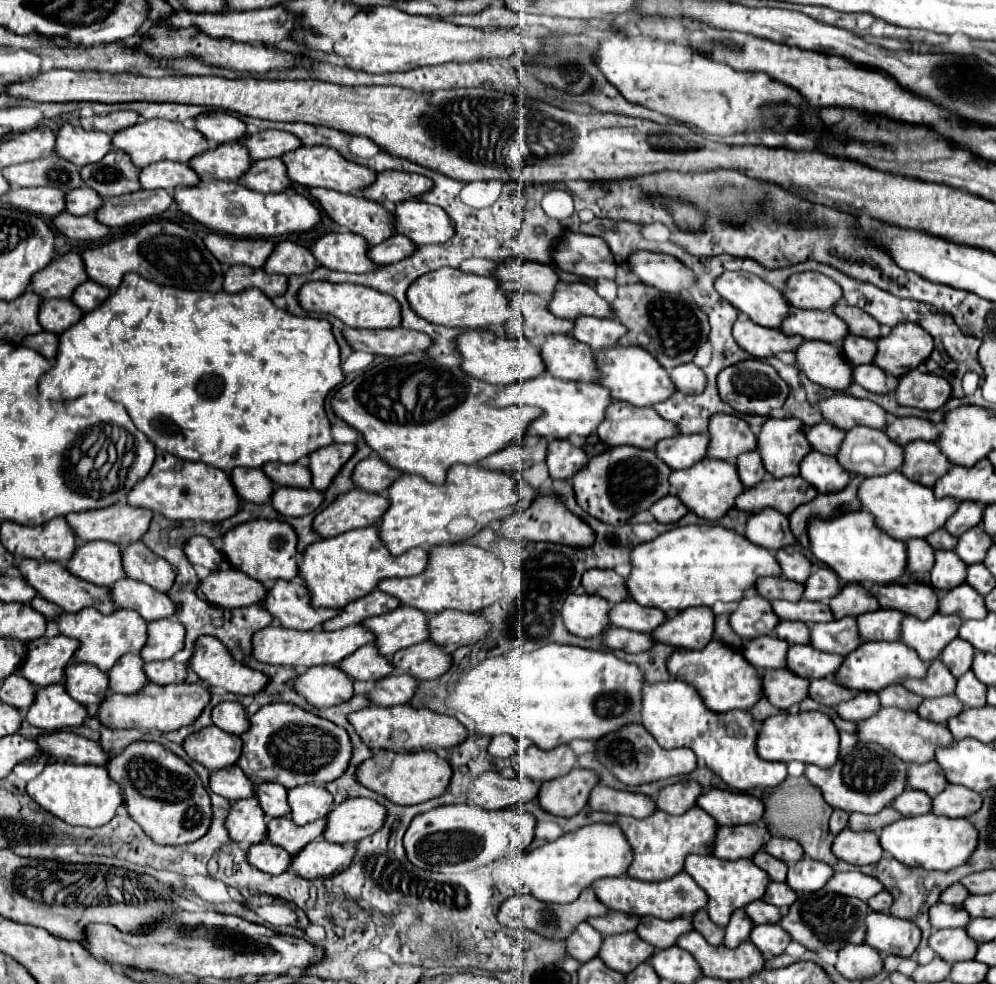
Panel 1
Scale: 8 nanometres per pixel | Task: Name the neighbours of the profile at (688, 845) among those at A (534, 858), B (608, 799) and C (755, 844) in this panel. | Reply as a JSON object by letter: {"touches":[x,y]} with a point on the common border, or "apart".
{"A":{"touches":[628,845]},"B":{"touches":[635,817]},"C":{"touches":[714,839]}}

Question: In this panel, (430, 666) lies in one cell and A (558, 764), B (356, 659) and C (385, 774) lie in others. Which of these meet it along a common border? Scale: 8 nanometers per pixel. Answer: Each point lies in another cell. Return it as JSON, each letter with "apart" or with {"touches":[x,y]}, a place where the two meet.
{"A":"apart","B":{"touches":[391,665]},"C":"apart"}

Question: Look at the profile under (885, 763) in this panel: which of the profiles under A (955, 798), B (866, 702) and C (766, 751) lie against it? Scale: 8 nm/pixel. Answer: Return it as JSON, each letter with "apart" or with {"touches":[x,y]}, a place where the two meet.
{"A":"apart","B":"apart","C":{"touches":[823,767]}}

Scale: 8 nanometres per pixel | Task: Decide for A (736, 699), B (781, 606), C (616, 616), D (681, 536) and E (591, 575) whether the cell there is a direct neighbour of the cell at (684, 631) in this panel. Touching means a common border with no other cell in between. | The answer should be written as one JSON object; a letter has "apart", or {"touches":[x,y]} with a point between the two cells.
{"A":{"touches":[694,649]},"B":"apart","C":{"touches":[659,625]},"D":{"touches":[689,607]},"E":"apart"}

